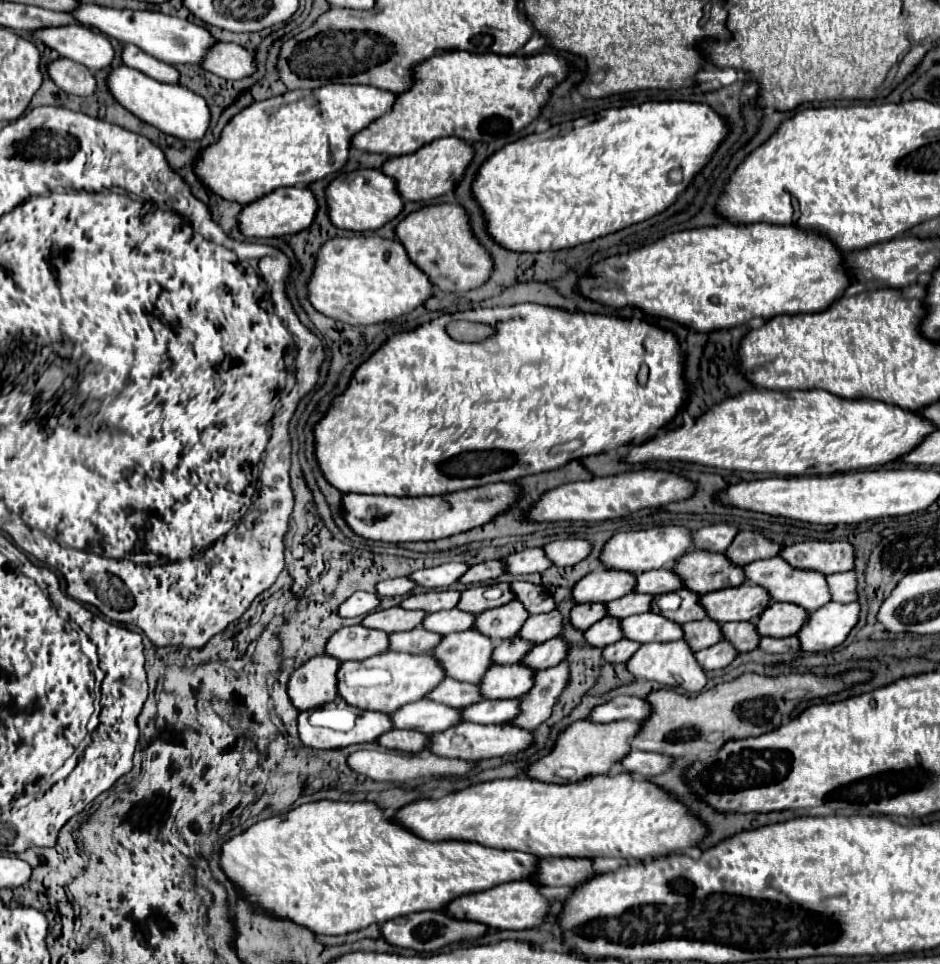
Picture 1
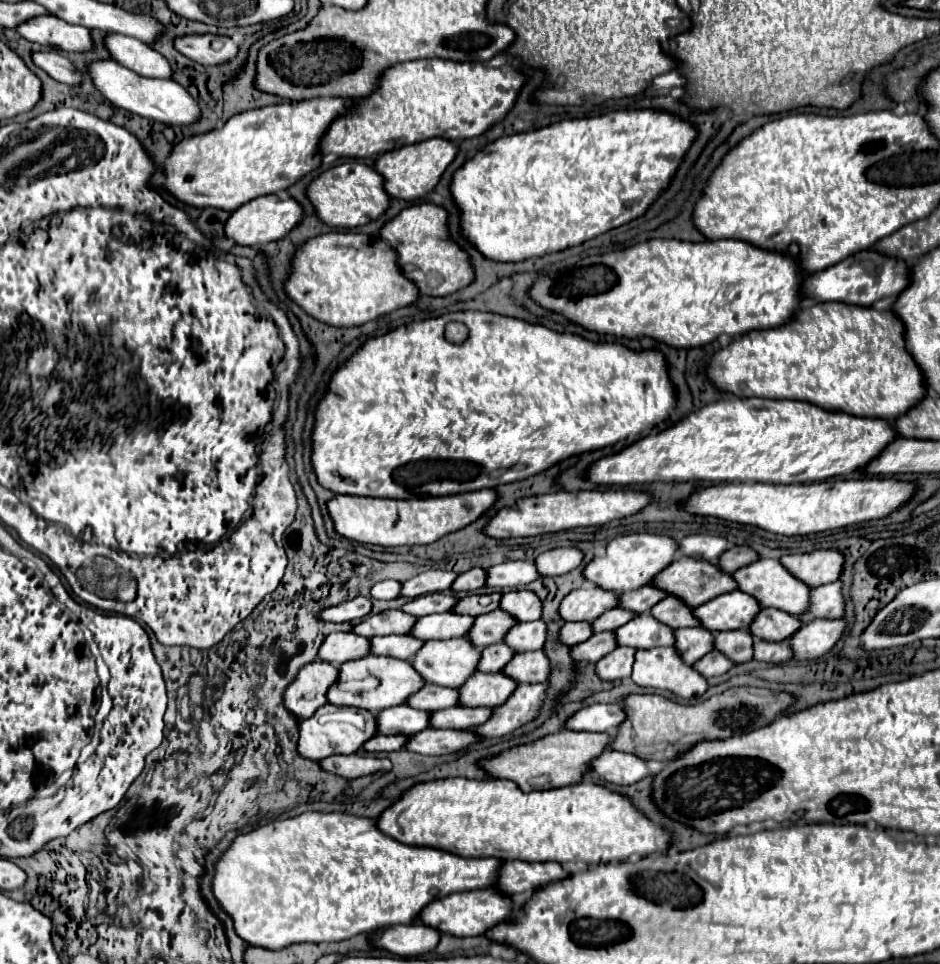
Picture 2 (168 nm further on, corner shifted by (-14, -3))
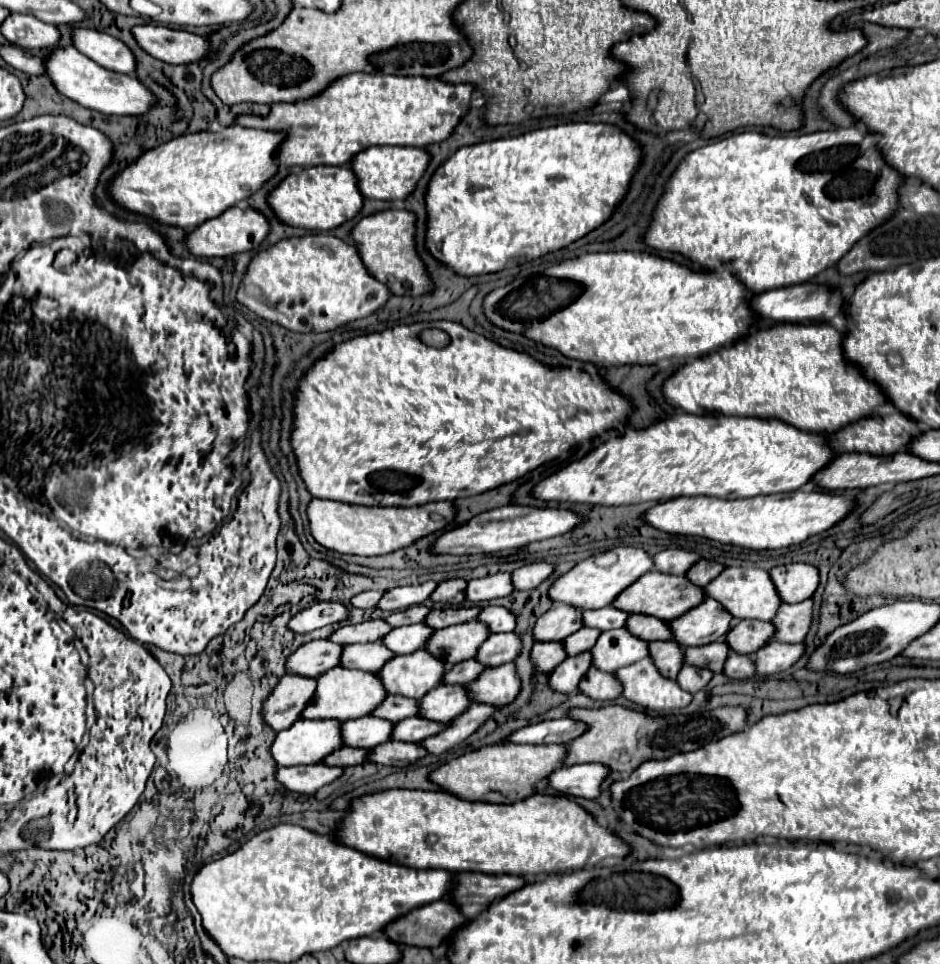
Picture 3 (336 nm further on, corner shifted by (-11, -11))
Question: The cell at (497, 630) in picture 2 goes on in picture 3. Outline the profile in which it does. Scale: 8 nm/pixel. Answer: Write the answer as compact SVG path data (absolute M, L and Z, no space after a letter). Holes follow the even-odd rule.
M475 619L475 621L451 625L433 633L425 649L429 653L435 653L435 657L441 657L447 665L455 665L459 661L473 659L489 635L491 633L487 625Z

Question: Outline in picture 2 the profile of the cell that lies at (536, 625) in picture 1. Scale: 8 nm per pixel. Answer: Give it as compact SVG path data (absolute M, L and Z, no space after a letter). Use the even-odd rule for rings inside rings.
M530 621L530 623L514 625L506 633L504 643L514 651L536 651L542 649L544 639L546 639L544 621Z

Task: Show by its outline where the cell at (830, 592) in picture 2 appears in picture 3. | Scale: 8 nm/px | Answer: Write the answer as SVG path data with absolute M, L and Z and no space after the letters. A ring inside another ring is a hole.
M805 599L795 605L781 605L781 613L777 613L773 625L777 629L775 641L781 643L801 643L811 629L813 615L813 599Z

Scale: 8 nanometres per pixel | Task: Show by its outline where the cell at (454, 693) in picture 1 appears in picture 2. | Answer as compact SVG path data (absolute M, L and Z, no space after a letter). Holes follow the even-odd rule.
M428 683L428 685L424 685L424 689L418 689L416 693L412 693L412 697L408 697L406 705L414 707L414 709L424 709L428 713L446 709L446 707L458 705L458 691Z

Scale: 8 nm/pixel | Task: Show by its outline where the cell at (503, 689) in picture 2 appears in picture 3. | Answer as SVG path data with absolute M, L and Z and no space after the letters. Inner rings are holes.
M439 685L433 693L421 699L421 717L441 723L451 723L473 705L469 691L463 685Z

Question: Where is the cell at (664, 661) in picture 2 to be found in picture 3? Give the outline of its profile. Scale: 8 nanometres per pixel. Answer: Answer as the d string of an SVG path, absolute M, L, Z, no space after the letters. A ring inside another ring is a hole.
M645 657L633 665L617 669L615 675L623 683L623 695L653 711L683 709L693 701L693 695L679 687L677 681L659 673L651 657Z

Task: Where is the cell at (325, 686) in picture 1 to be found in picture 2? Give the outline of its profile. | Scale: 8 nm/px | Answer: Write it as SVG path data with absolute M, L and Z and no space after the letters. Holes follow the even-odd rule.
M312 661L304 665L296 679L284 689L284 707L296 719L308 719L312 713L326 703L330 685L338 679L338 669L324 661Z

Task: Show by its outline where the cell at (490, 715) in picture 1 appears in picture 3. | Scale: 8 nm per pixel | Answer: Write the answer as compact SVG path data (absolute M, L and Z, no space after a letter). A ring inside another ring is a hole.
M409 717L409 719L397 723L397 733L393 735L393 739L419 743L427 737L441 733L445 727L449 727L449 725L439 723L439 721L431 721L431 719L423 719L423 717Z

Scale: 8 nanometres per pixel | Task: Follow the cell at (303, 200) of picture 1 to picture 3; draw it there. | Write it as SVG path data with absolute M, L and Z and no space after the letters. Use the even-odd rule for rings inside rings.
M241 203L213 221L205 221L201 227L189 233L187 245L189 251L197 257L231 257L231 253L245 253L259 247L267 237L267 233L269 233L267 217L249 203Z

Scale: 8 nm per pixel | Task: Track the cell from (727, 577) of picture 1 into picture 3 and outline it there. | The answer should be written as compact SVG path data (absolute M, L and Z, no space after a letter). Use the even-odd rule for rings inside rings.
M649 571L641 579L637 579L635 585L629 585L629 589L625 589L613 605L617 605L617 609L619 607L625 609L627 613L645 613L645 615L661 617L663 621L673 621L681 617L683 613L687 613L689 609L701 605L703 601L705 601L705 589L691 583L687 577L677 577L677 575L661 573L661 571Z

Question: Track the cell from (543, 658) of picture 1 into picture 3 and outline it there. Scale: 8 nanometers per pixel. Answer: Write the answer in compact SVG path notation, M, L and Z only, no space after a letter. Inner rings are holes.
M515 663L487 667L481 677L467 689L473 693L473 697L477 697L477 703L507 705L515 701L517 693L521 691L521 679L517 675Z

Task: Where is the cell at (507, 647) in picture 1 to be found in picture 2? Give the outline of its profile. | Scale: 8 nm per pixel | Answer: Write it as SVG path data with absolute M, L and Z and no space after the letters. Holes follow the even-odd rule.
M494 643L486 649L482 649L480 653L480 669L482 673L496 673L496 671L502 671L504 665L512 659L514 651L508 647L508 645L502 645L502 643Z

